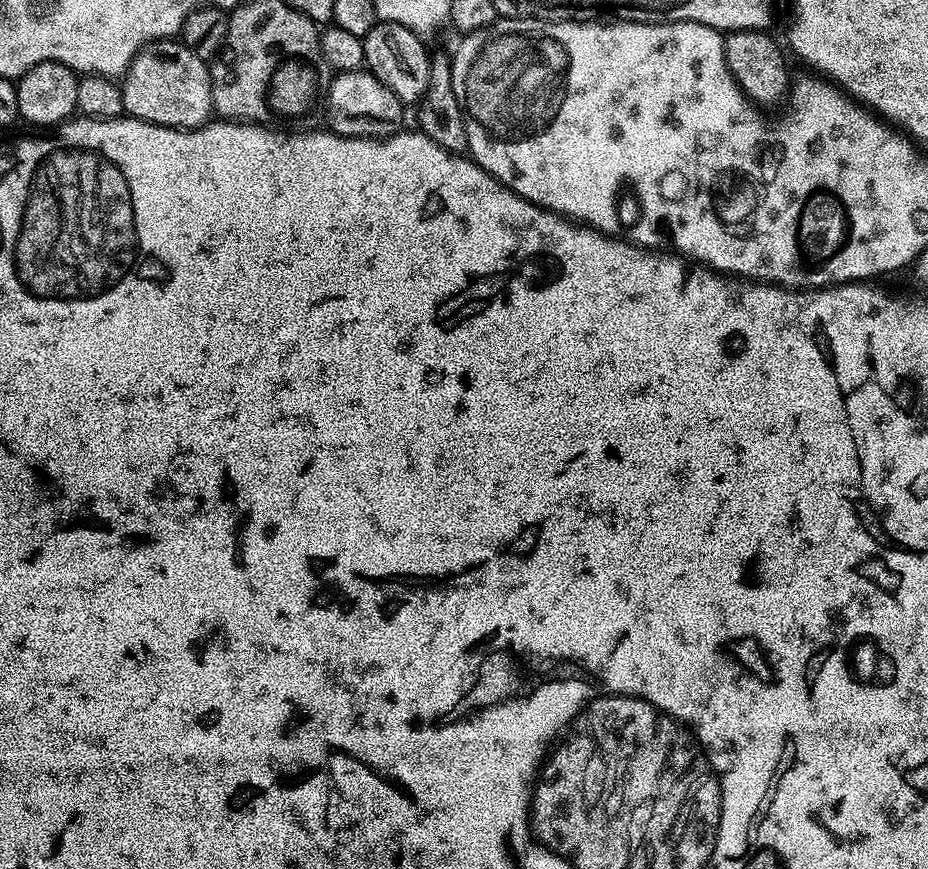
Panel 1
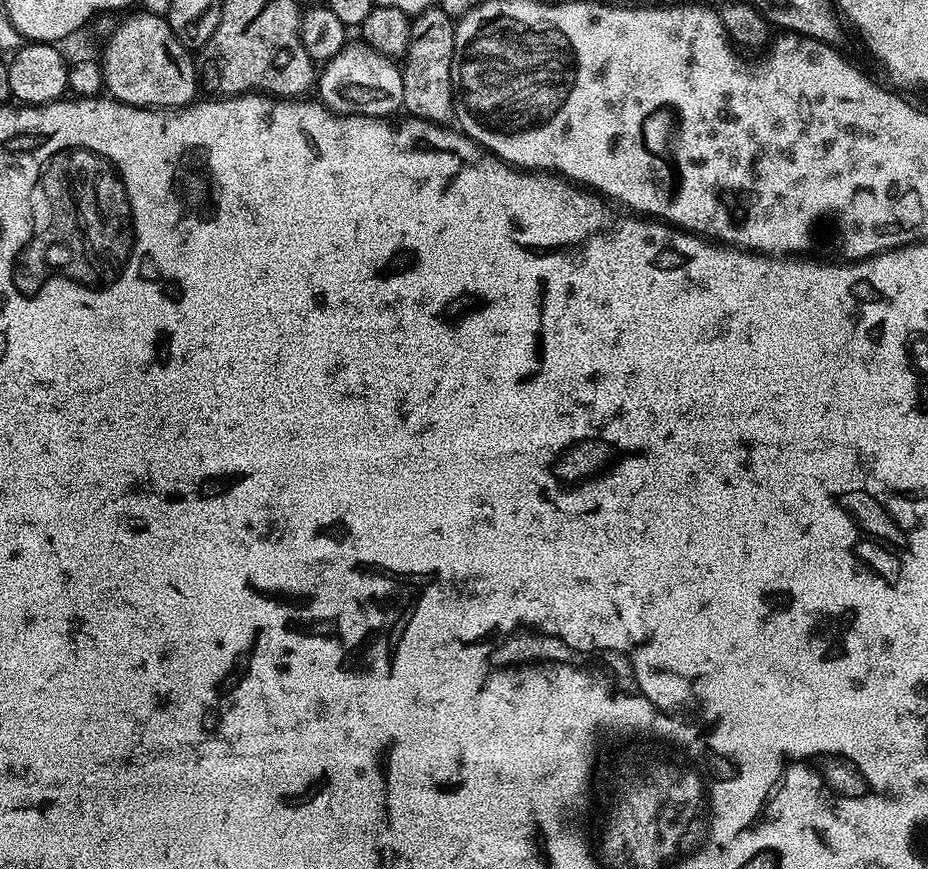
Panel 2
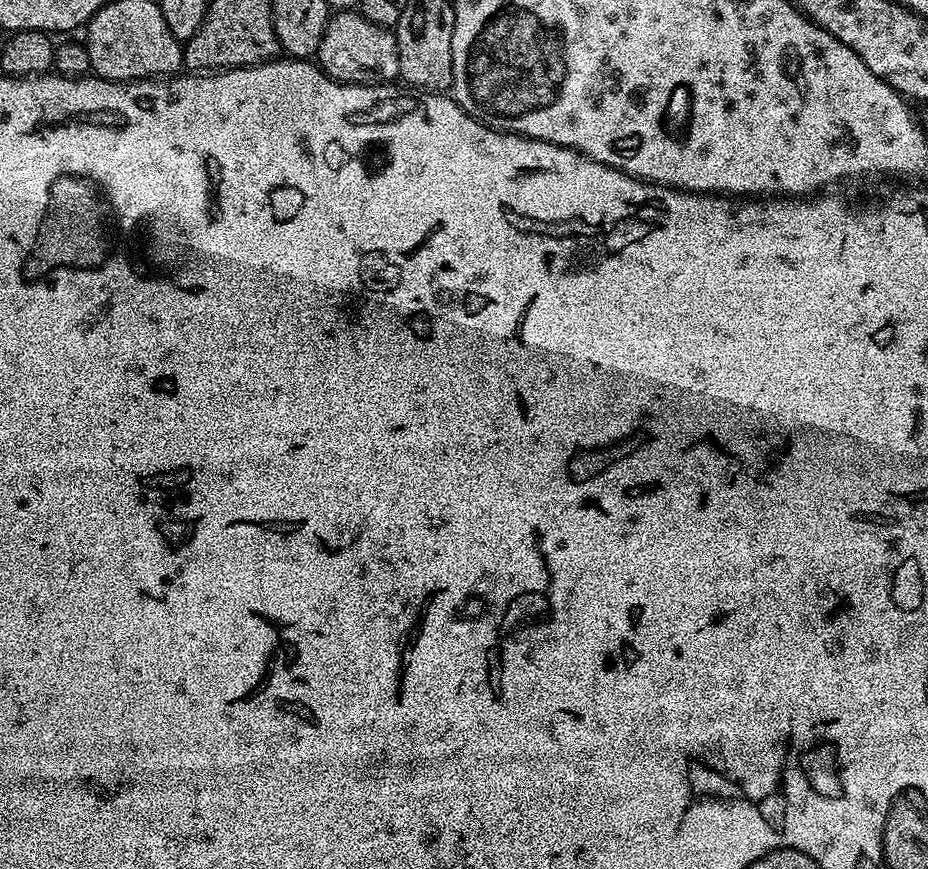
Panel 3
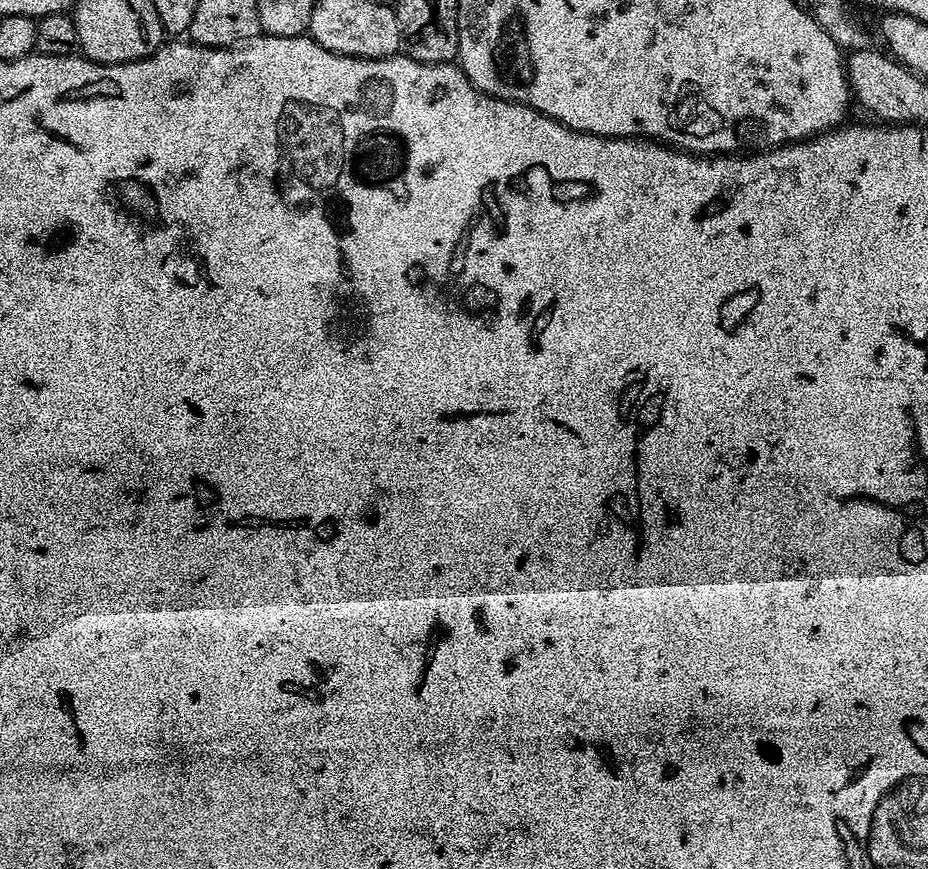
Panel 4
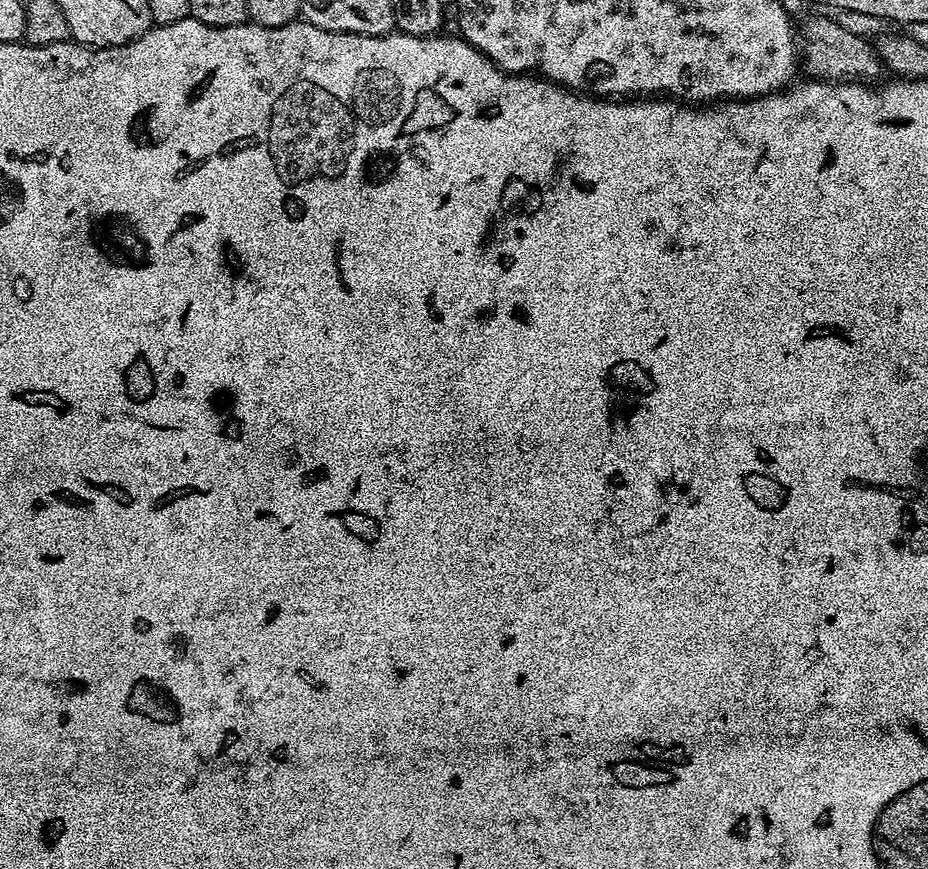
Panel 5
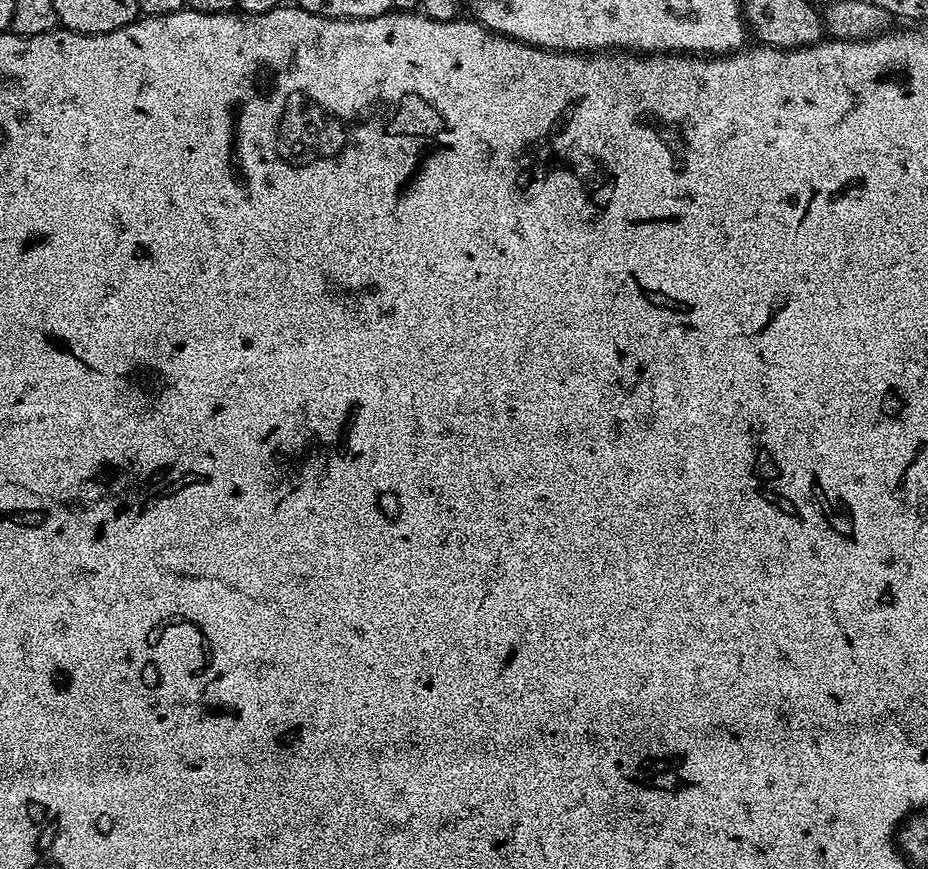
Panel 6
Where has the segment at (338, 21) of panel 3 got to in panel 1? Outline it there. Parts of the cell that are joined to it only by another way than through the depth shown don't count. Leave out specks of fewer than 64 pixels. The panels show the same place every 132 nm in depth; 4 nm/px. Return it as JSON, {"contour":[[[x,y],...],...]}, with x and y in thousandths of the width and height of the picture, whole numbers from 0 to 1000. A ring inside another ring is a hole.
{"contour":[[[395,81],[363,83],[353,101],[351,121],[358,135],[352,146],[363,157],[395,157],[398,159],[417,159],[432,151],[435,138],[436,116],[427,112],[425,104]]]}

